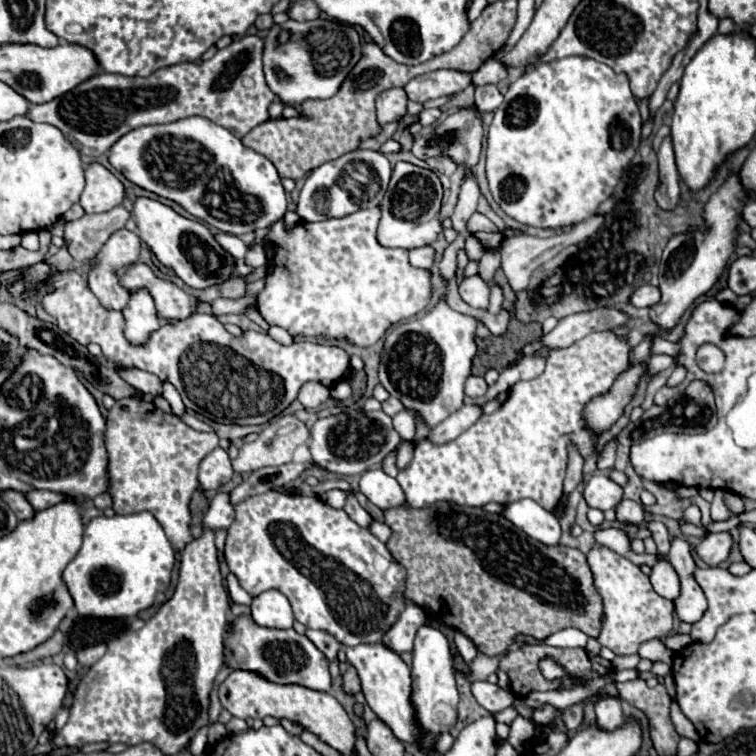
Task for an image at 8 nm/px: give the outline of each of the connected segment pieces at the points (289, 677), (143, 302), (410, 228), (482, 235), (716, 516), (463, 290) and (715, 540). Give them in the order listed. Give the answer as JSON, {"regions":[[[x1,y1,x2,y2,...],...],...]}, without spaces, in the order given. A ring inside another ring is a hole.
{"regions":[[[241,614,233,620,233,628,225,632,225,654,229,662,237,658,245,666,227,666,229,670,243,668,247,672,255,672,261,678,273,682,273,684,299,684,311,690,327,692,331,688,331,676,329,676,329,660,315,648,315,644,307,638,297,634,293,628,289,630,275,630,265,628,253,622,249,614]],[[137,288,131,292,129,304,123,308,123,316,127,320,125,332,131,344,145,344,147,336,151,336,151,332,161,326,155,302,147,288]],[[397,162,393,168,393,176,389,188,381,200,381,222,377,238,387,248,419,248,433,244,441,232,441,200,443,200,443,186,437,172,429,168,421,168,409,162]],[[477,232,475,236,477,236,487,248,497,246,497,244,503,240,503,234,501,234,501,232]],[[717,492,713,496,713,502,711,502,711,518,713,520,729,520,733,516,735,514,729,510,729,506,727,506,727,502,723,498,723,492]],[[479,274,463,278,463,282,459,284,459,294,473,308,489,308,491,290,489,284]],[[719,532,719,534,707,534,703,538,703,542,695,548,695,552,701,556,701,560,709,566,717,566,719,562,723,562,729,556,731,550,731,536,727,532]]]}

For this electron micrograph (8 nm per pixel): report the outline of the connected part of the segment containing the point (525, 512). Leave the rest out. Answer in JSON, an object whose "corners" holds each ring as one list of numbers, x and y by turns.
{"corners":[[517,500,517,502,505,504,501,510,501,516,505,516,509,522,521,528,527,536,547,546,559,544,561,528,559,528,557,516,541,508,535,500]]}

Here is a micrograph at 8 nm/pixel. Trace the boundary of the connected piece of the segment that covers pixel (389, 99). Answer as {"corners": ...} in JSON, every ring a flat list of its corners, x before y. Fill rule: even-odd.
{"corners":[[391,88,377,96,377,120,379,124,397,122,407,114,407,94,403,88]]}

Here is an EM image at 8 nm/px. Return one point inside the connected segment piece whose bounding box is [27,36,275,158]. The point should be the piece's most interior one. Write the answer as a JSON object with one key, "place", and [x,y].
{"place":[230,89]}

